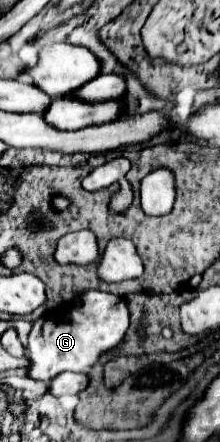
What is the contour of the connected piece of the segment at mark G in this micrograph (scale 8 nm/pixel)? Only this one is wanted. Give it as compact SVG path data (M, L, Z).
M87 290L75 296L75 302L61 314L47 318L41 316L33 322L27 356L29 356L29 376L33 380L49 382L61 372L87 372L103 352L115 348L129 328L129 310L123 298L99 290Z

